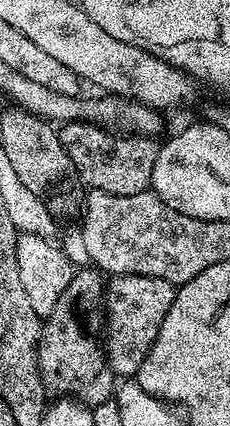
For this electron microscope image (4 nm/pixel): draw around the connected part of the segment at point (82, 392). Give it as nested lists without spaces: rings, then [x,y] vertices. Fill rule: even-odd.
[[[93,267],[85,268],[79,268],[75,272],[72,283],[68,283],[68,287],[64,287],[64,295],[60,295],[60,299],[56,299],[56,307],[52,307],[52,311],[43,320],[38,340],[38,370],[42,376],[42,384],[46,386],[47,390],[59,389],[57,391],[59,394],[77,395],[83,405],[93,407],[113,398],[115,376],[110,370],[110,364],[106,361],[105,348],[99,342],[97,345],[88,334],[78,333],[78,309],[74,306],[74,301],[101,302],[104,297],[103,274]]]

